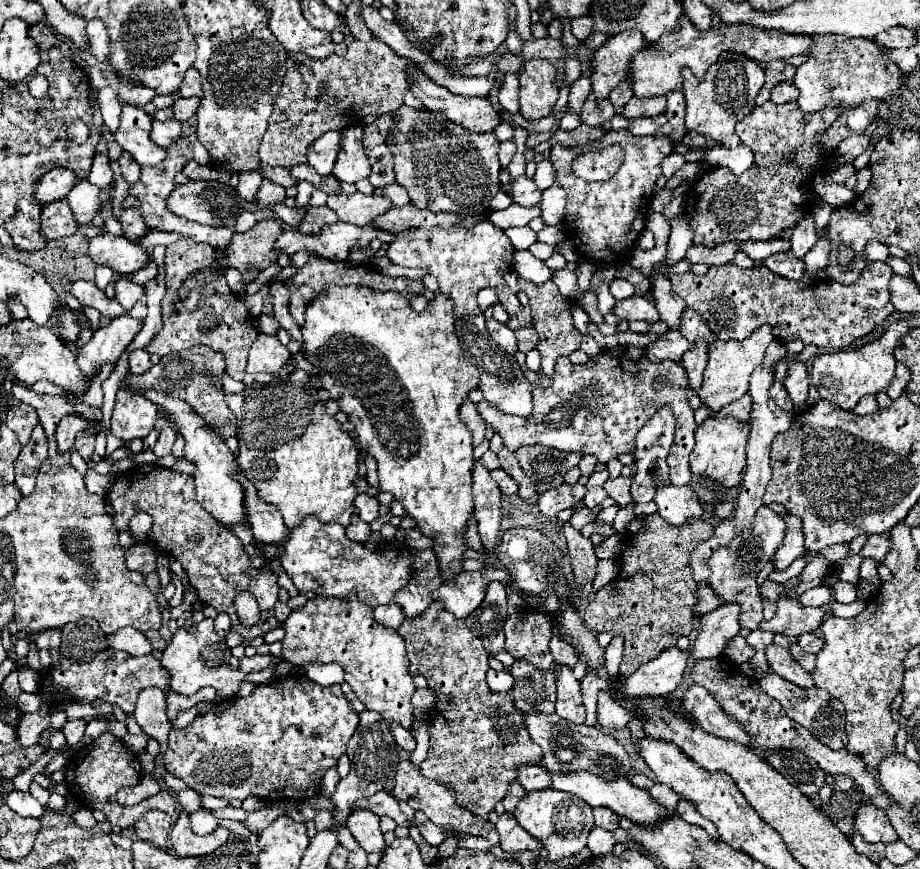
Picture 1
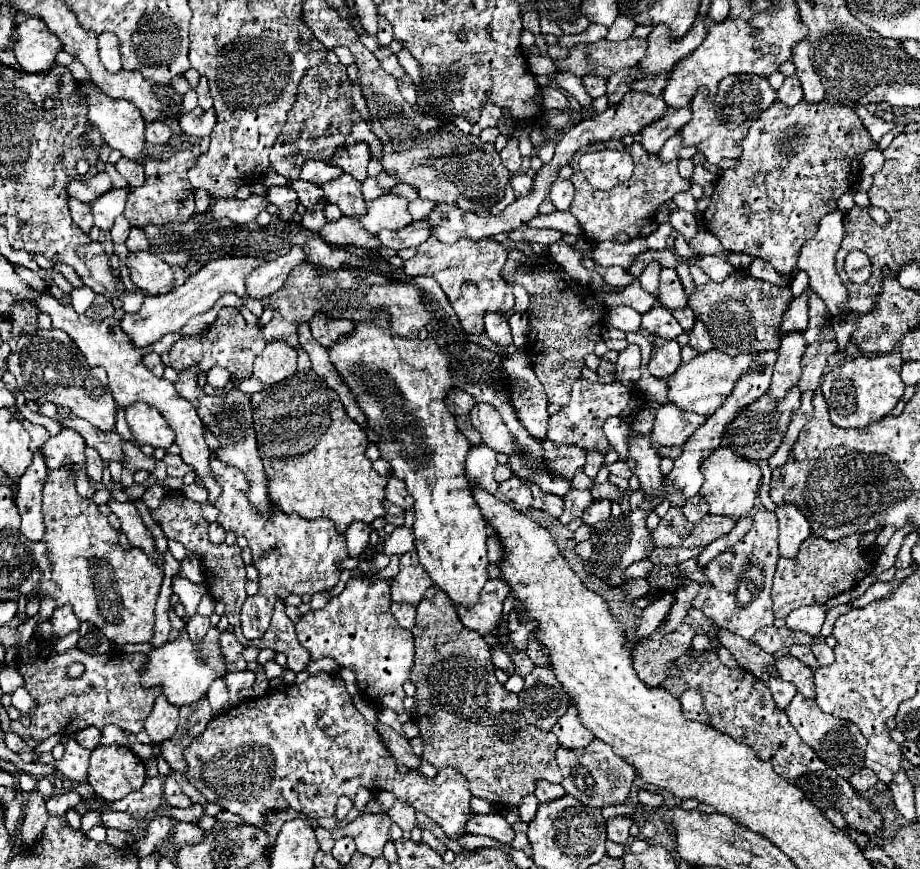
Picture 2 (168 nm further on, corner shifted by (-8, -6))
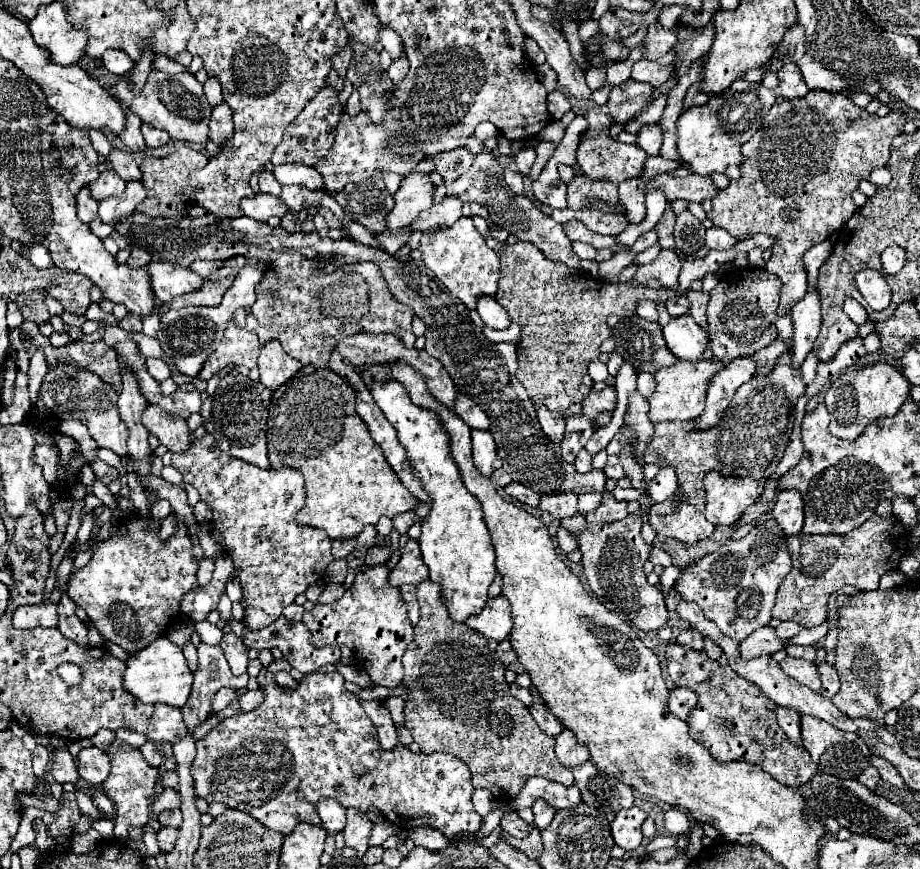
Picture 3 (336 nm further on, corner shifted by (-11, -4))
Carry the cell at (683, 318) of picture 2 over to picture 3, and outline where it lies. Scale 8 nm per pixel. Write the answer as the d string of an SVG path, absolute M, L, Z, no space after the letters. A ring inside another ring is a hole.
M673 295L667 299L667 311L671 317L679 317L679 315L689 313L689 307L691 307L691 303L687 301L685 295Z

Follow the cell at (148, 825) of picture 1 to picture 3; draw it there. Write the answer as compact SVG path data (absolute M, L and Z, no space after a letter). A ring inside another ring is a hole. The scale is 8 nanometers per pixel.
M163 811L159 813L159 823L165 827L165 825L171 825L171 827L179 827L181 825L181 811Z

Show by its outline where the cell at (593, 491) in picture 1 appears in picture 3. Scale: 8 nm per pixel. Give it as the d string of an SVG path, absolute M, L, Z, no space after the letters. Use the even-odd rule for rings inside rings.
M603 493L601 505L595 511L589 511L585 515L587 523L611 523L617 519L623 519L627 515L627 503L617 501L611 493Z

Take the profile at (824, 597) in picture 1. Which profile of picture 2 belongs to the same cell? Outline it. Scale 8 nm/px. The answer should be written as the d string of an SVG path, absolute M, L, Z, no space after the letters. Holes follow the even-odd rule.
M808 605L808 607L798 607L798 611L790 613L786 617L786 625L788 625L788 629L804 631L804 633L816 637L822 629L824 619L826 619L826 611L822 605Z

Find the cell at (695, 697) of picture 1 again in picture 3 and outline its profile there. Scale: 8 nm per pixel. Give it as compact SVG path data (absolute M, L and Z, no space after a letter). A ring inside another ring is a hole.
M677 687L669 695L669 711L679 719L687 719L689 713L697 707L697 695L691 689Z

